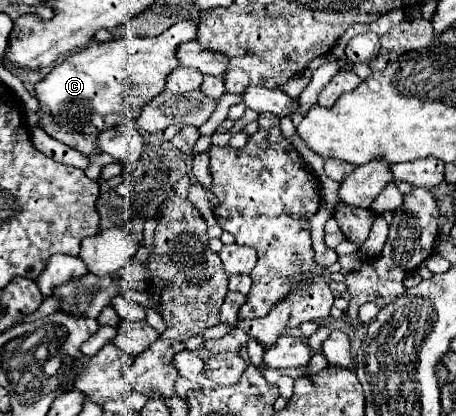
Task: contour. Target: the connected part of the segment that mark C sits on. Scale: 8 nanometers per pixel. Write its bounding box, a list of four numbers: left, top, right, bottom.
[37,21,197,155]

